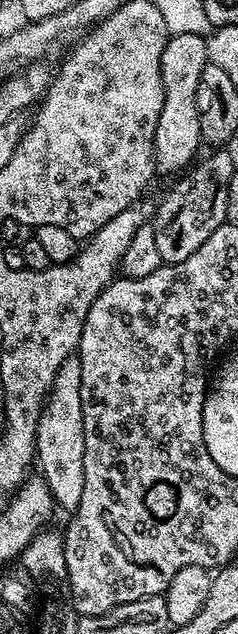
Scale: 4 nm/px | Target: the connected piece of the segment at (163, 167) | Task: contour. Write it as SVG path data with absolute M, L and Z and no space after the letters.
M174 33L170 36L167 47L163 47L161 60L163 111L159 111L159 123L155 127L153 148L153 163L158 174L180 174L186 167L194 164L198 156L197 148L202 148L199 107L195 107L195 90L199 88L199 75L203 75L203 67L209 60L205 43L206 38L199 35Z

